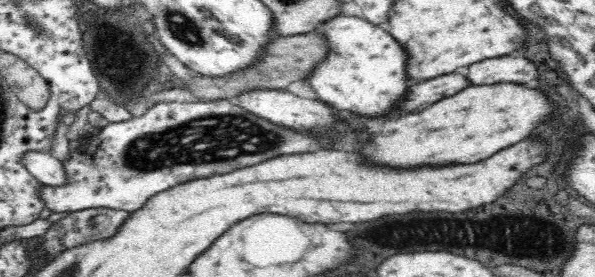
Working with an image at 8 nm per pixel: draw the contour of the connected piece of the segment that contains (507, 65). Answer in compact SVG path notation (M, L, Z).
M521 54L486 59L486 61L469 65L461 71L466 73L474 85L498 83L498 81L516 81L516 83L526 85L535 84L542 75L538 65Z

